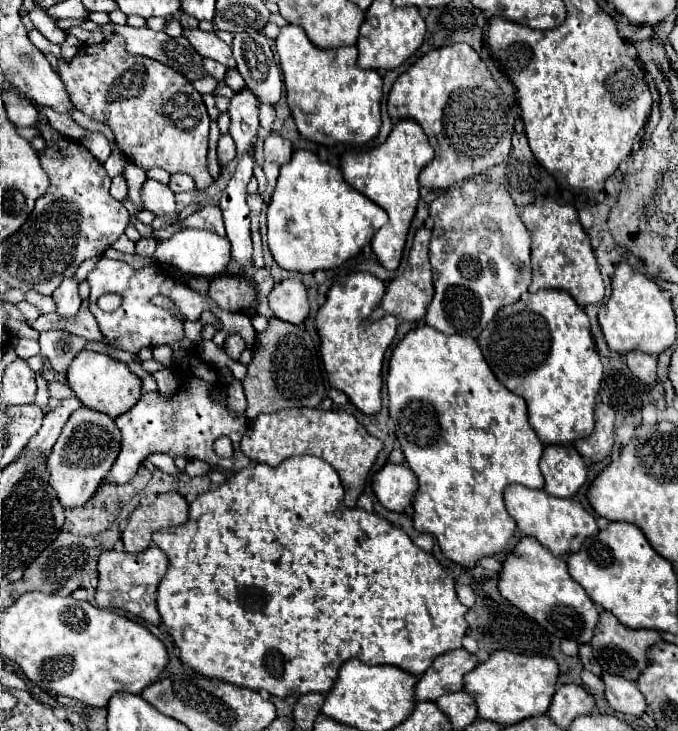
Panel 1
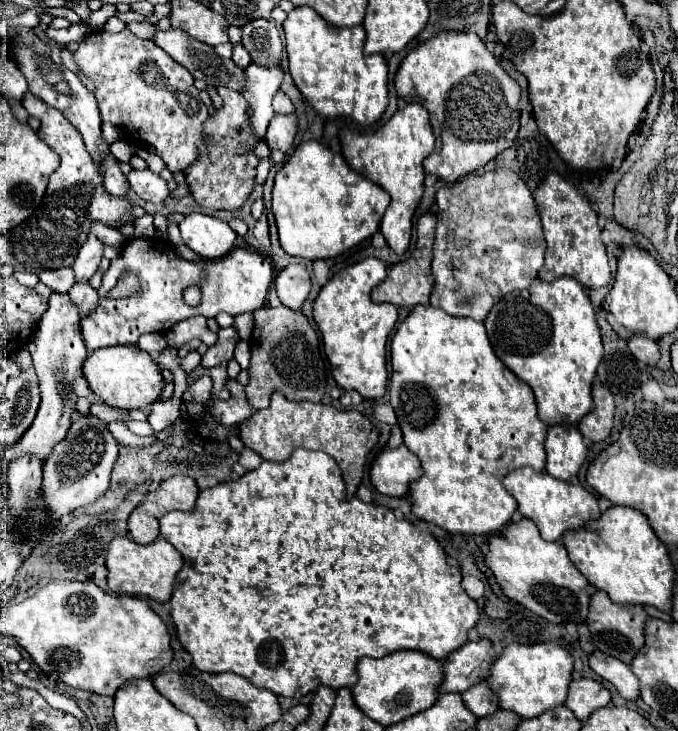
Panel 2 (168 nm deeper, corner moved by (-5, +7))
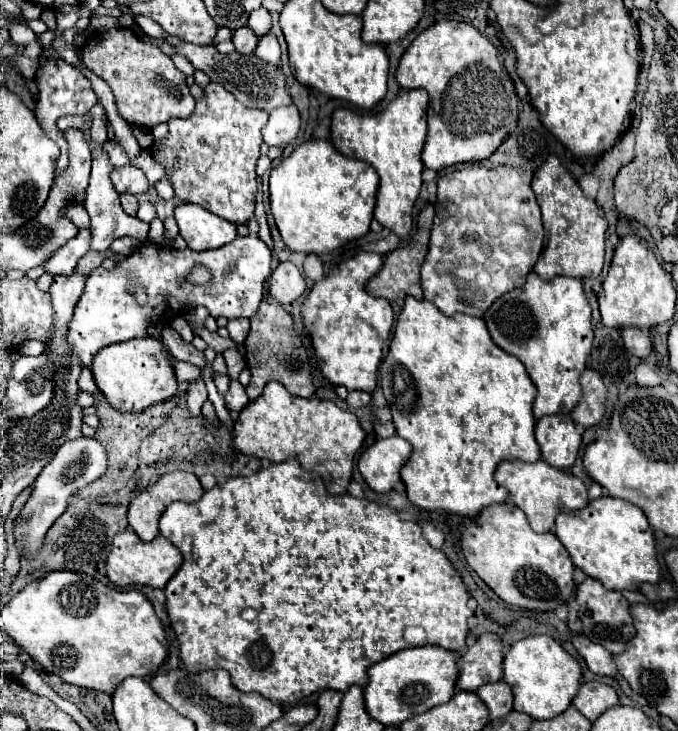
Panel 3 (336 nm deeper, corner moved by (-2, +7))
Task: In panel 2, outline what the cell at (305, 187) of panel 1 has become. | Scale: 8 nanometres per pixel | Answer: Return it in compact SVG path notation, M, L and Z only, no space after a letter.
M319 141L301 143L277 171L273 185L273 215L281 247L303 259L329 259L369 239L389 205L389 193L353 171L347 161Z

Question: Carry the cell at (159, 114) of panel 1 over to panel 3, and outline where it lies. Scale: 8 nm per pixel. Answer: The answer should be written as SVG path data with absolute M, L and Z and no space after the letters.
M118 27L88 37L80 57L90 71L110 85L116 109L126 123L152 129L166 123L170 117L188 117L196 107L196 101L186 85L186 75L176 69L168 55L164 55L158 47L152 47L152 43L138 39L130 29Z

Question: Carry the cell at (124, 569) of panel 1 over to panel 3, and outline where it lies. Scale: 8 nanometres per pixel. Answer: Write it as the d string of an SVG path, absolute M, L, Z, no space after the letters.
M126 529L118 533L112 541L112 549L106 559L106 569L108 569L108 579L116 587L126 587L126 585L148 585L154 589L164 589L170 577L180 569L182 565L182 553L162 535L158 535L154 541L144 543L138 539L138 535L132 529Z

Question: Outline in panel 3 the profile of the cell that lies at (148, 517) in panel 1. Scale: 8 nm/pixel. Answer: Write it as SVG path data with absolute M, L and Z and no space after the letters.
M166 473L162 475L154 485L146 487L138 497L134 497L128 505L128 523L134 529L134 533L140 535L142 541L152 541L158 537L158 519L164 513L164 509L174 503L174 501L184 501L184 503L194 503L202 497L204 489L194 473Z

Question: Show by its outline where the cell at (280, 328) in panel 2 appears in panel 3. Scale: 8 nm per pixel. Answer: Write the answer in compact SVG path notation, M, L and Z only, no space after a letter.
M262 301L258 307L258 313L250 319L252 327L244 341L246 347L246 365L252 373L250 385L246 387L246 395L250 399L258 399L262 395L262 389L270 381L278 381L286 387L288 393L296 397L312 397L316 393L314 387L314 363L308 355L308 349L302 343L302 337L294 329L292 315L278 303Z

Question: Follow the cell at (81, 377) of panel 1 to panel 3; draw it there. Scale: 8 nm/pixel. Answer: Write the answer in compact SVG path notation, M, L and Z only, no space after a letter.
M142 337L126 343L104 347L94 355L92 373L96 387L118 411L144 411L146 407L166 401L176 393L176 377L172 369L172 357L164 351L160 339Z

